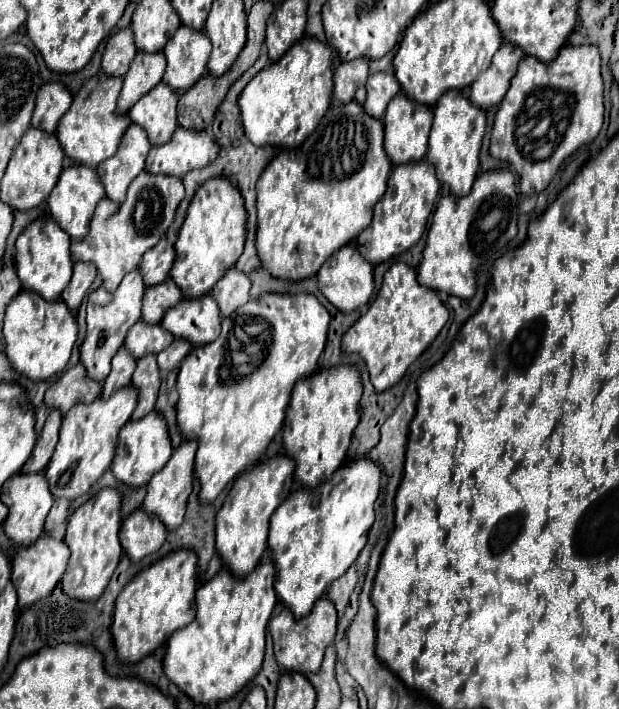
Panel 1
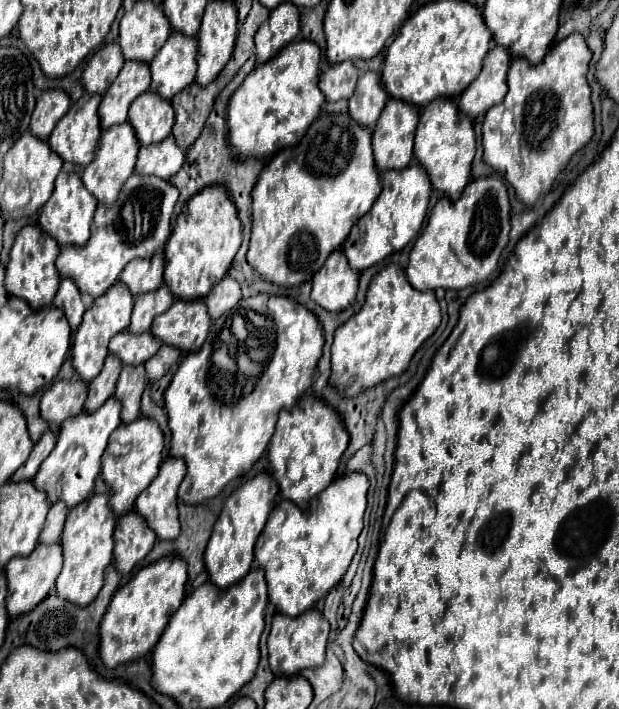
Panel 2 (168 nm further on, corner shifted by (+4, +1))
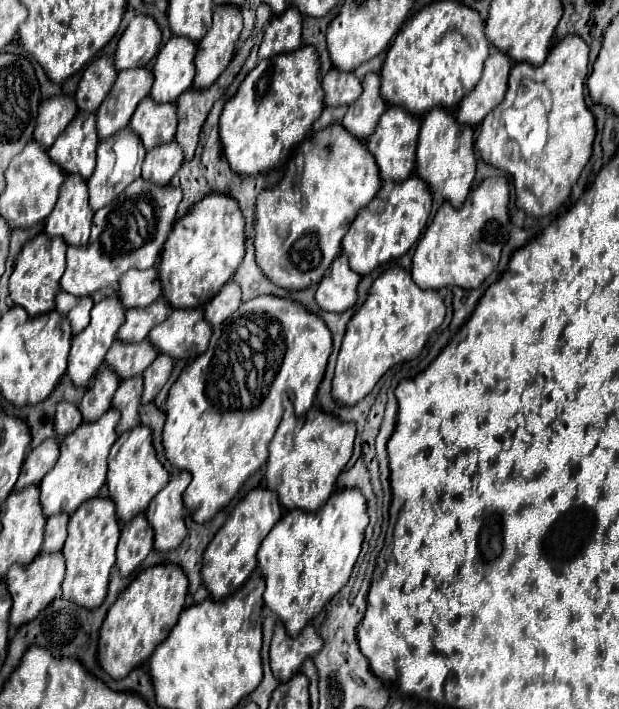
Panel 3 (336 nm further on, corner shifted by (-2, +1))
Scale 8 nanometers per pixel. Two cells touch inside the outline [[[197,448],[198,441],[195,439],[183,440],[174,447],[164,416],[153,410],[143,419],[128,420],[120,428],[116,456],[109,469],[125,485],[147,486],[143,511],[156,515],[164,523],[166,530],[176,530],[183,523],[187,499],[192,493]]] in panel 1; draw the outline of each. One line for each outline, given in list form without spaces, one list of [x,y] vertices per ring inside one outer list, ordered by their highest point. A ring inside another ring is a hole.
[[[153,410],[143,419],[128,420],[118,435],[116,456],[110,470],[114,477],[130,487],[147,486],[155,475],[172,456],[174,445],[171,442],[169,427],[164,416]]]
[[[183,440],[173,448],[172,456],[168,463],[160,469],[152,480],[147,483],[147,495],[142,505],[143,511],[156,515],[164,523],[166,530],[176,530],[183,523],[184,514],[187,509],[187,499],[192,493],[192,483],[195,479],[195,454],[198,448],[198,441]]]

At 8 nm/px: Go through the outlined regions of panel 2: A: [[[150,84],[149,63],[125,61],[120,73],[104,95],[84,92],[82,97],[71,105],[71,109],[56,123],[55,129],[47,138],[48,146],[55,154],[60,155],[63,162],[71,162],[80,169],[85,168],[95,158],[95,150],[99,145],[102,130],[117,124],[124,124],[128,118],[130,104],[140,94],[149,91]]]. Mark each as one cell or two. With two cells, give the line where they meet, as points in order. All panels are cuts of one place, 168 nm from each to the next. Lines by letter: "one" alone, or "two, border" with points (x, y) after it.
A: two, border (102, 95), (97, 114), (99, 125), (103, 129)

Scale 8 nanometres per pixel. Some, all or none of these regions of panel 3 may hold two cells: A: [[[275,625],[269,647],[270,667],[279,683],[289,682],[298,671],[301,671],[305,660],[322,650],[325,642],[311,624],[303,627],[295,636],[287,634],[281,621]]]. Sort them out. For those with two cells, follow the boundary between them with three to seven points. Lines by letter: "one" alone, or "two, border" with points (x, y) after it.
A: one

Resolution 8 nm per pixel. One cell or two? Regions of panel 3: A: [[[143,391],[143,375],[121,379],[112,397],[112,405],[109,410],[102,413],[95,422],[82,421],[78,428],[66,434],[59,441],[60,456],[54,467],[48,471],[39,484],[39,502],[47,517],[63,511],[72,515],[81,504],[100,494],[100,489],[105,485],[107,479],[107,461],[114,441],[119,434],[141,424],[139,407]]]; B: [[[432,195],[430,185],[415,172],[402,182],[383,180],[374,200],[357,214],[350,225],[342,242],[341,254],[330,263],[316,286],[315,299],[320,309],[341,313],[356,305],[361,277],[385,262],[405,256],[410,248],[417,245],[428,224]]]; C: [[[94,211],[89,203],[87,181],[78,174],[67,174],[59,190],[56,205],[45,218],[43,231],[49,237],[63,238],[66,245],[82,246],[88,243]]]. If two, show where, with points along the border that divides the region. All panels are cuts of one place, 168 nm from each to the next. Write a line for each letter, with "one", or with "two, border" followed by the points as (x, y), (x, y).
A: two, border (111, 407), (113, 406), (120, 414), (115, 425), (115, 431), (118, 434)
B: two, border (341, 253), (346, 256), (349, 267), (361, 276)
C: one

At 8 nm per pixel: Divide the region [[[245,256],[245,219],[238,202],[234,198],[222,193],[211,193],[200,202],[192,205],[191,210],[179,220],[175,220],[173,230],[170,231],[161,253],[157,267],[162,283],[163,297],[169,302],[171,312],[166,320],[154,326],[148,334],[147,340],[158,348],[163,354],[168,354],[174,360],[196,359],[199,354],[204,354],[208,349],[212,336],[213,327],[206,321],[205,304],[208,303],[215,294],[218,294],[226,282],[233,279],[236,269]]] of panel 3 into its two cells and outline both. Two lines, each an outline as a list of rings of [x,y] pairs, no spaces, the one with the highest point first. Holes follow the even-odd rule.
[[[211,193],[179,220],[175,220],[157,267],[163,297],[171,309],[205,307],[226,282],[233,279],[245,256],[245,219],[238,202],[222,193]]]
[[[203,307],[177,308],[150,330],[147,340],[175,361],[193,360],[208,349],[212,331]]]

